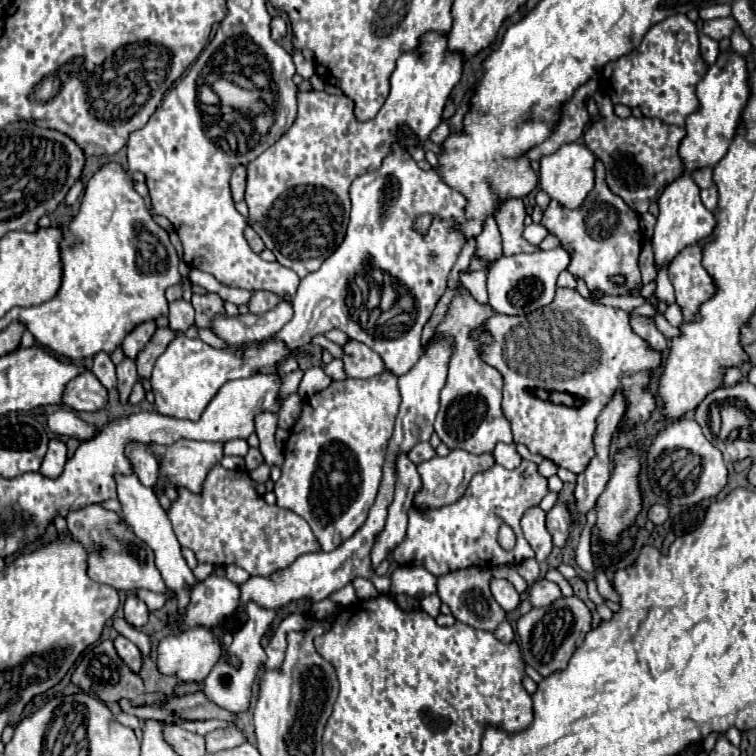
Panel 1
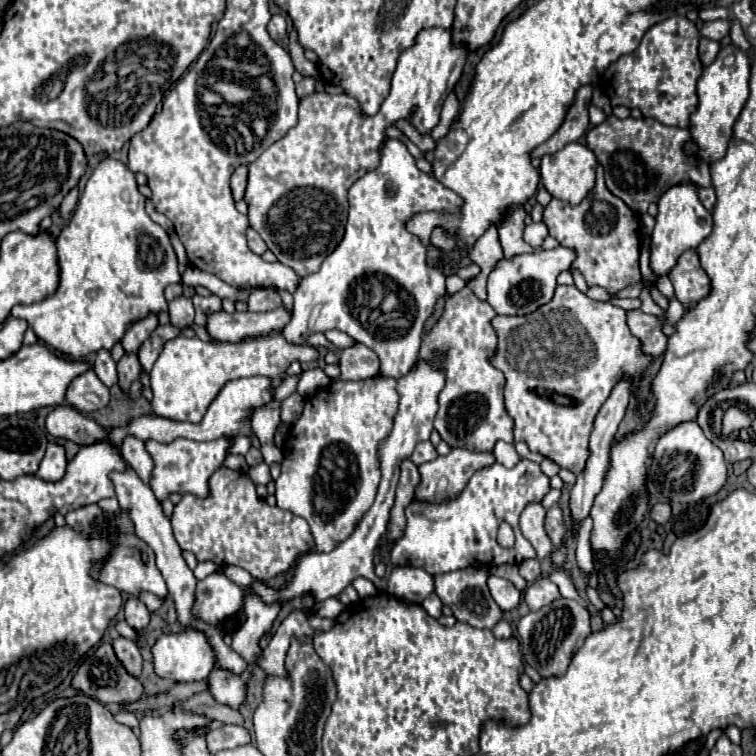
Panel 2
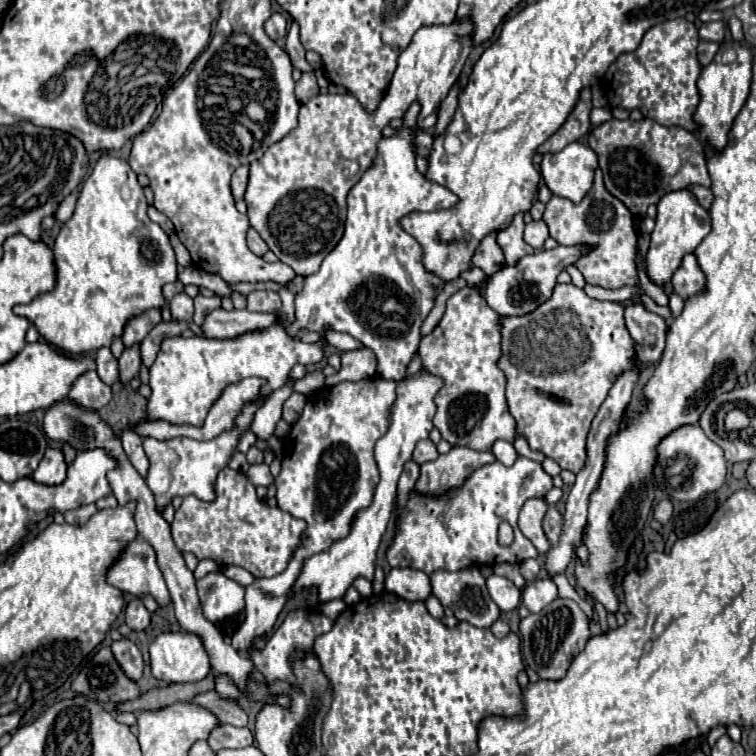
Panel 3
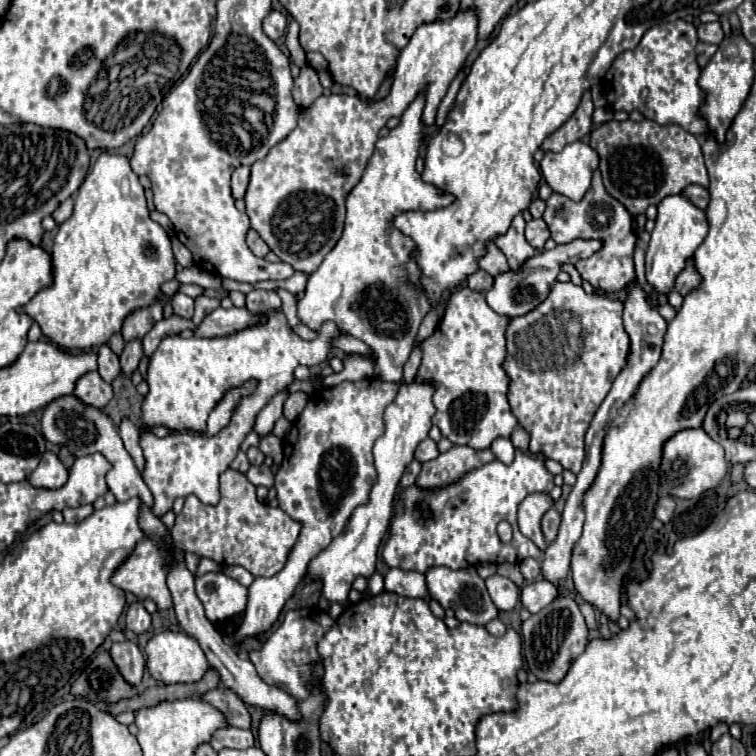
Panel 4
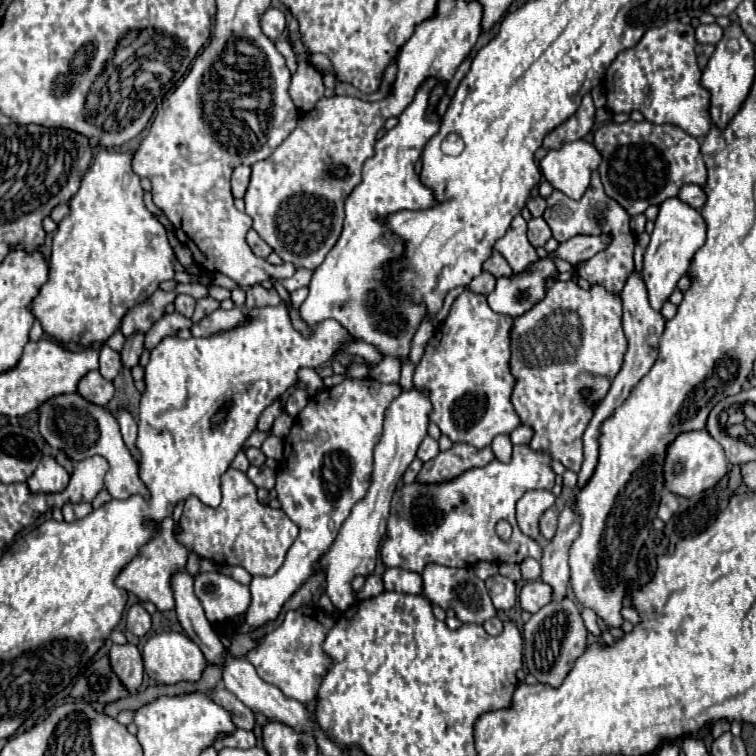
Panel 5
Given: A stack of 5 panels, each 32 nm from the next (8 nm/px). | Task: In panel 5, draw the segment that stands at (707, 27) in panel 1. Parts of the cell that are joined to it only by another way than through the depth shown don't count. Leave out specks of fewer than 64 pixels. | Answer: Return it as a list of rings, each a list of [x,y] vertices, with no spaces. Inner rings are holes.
[[[714,22],[714,24],[700,24],[696,28],[696,40],[702,44],[718,44],[722,36],[722,28]]]

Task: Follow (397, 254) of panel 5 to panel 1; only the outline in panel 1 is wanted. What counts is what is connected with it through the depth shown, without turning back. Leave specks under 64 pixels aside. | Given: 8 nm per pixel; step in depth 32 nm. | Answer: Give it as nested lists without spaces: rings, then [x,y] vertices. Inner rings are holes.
[[[392,146],[392,154],[384,158],[382,166],[376,172],[366,172],[352,182],[350,198],[352,198],[352,212],[350,212],[350,224],[348,224],[344,242],[320,266],[320,270],[302,278],[298,292],[292,298],[292,304],[294,304],[292,320],[284,324],[284,328],[278,334],[274,334],[272,338],[266,338],[264,342],[282,340],[286,348],[298,350],[308,346],[314,336],[324,334],[330,328],[338,328],[346,332],[350,338],[370,346],[374,352],[382,356],[388,370],[392,370],[396,376],[402,376],[422,356],[422,346],[420,346],[422,326],[430,318],[436,300],[444,294],[450,270],[454,268],[458,254],[466,242],[466,236],[460,230],[460,224],[464,224],[464,216],[466,216],[464,212],[466,200],[464,196],[460,196],[460,192],[456,192],[454,188],[448,188],[448,184],[444,184],[438,172],[420,170],[418,164],[412,160],[412,156],[404,152],[400,146]],[[424,214],[430,214],[434,222],[442,222],[442,230],[428,230],[424,234],[414,230],[416,220]],[[368,262],[372,268],[380,268],[384,272],[384,284],[380,286],[356,284],[356,276],[368,268]],[[386,288],[390,288],[392,290],[390,294],[394,296],[390,306],[382,300],[382,292]]]

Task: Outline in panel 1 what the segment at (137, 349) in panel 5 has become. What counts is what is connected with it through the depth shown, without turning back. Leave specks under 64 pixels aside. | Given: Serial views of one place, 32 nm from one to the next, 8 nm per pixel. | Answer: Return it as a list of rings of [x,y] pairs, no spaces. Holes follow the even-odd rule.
[[[124,358],[124,362],[116,368],[116,374],[118,374],[118,394],[120,394],[120,402],[126,404],[128,402],[128,396],[132,392],[132,386],[138,382],[136,378],[136,362],[130,360],[130,358]]]

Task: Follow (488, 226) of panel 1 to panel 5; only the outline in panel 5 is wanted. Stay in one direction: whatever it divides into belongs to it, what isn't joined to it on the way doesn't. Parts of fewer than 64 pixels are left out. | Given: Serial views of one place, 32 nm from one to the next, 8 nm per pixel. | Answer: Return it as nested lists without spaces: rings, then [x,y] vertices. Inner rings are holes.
[[[492,248],[492,256],[484,262],[484,270],[488,270],[492,276],[500,278],[500,276],[510,276],[512,268],[508,266],[508,262],[504,260],[504,256],[500,256],[500,252],[496,252]]]

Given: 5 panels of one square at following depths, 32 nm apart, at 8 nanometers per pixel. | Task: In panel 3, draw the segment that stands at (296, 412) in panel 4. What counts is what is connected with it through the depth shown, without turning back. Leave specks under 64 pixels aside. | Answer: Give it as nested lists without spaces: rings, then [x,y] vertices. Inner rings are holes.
[[[292,392],[292,396],[284,402],[284,408],[282,408],[282,420],[286,420],[288,424],[294,424],[302,412],[306,404],[306,396],[298,394],[298,392]]]

